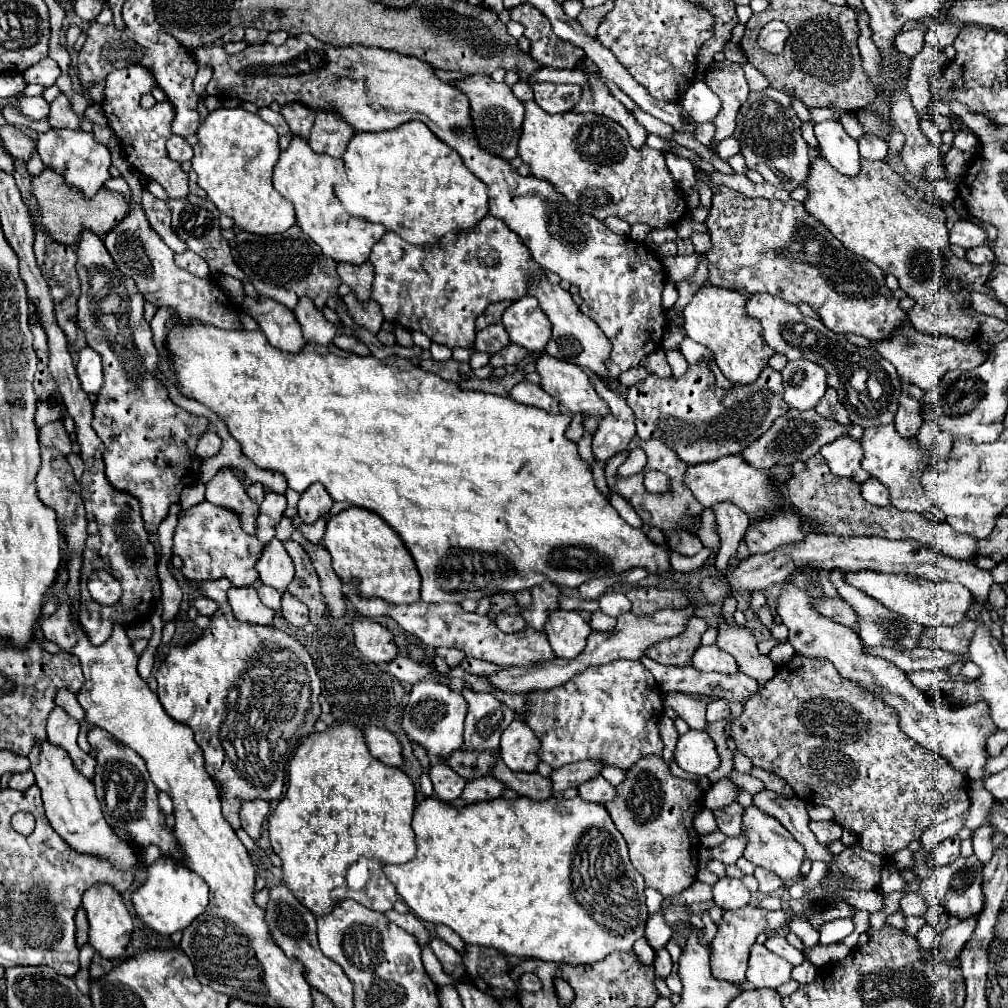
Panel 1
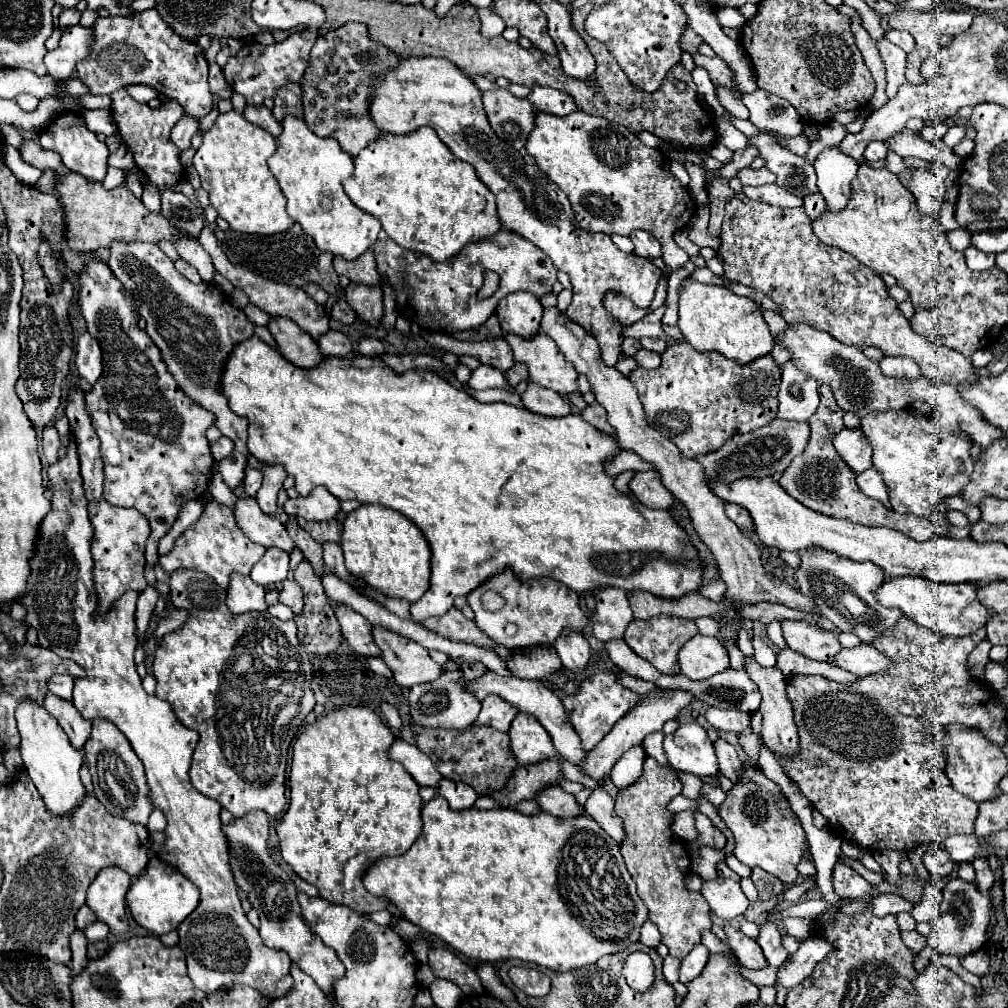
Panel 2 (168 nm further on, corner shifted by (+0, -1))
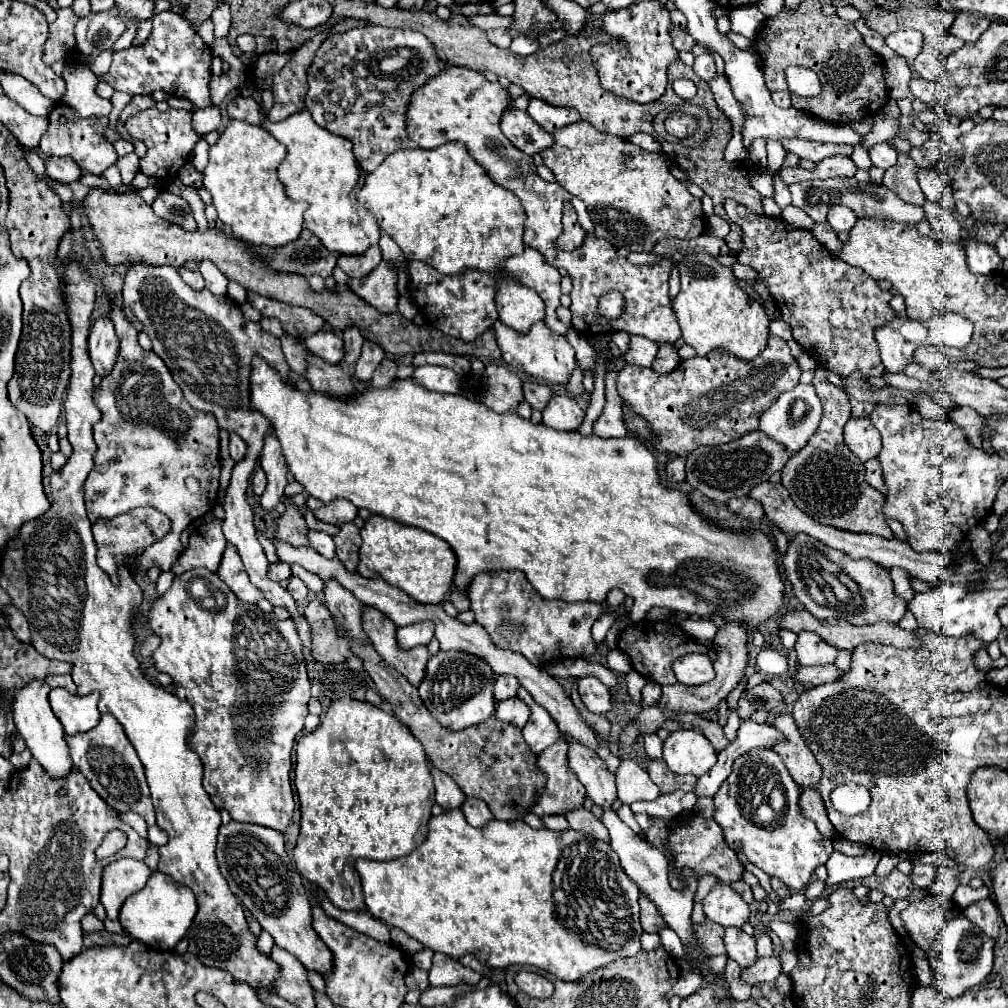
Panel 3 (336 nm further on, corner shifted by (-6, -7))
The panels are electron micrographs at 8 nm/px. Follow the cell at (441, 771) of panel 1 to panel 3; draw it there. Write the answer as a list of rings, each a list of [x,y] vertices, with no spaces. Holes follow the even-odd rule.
[[[466,796],[466,800],[464,800],[464,804],[460,806],[460,810],[462,810],[466,822],[472,824],[474,828],[480,828],[480,826],[484,826],[484,824],[488,824],[488,822],[492,820],[492,814],[490,814],[488,806],[486,806],[480,798],[470,798],[470,796]]]

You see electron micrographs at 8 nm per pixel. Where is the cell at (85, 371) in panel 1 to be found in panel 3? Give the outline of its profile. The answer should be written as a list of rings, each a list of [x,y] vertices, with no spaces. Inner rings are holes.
[[[100,316],[94,326],[90,328],[88,336],[88,354],[94,364],[96,376],[106,378],[116,362],[118,354],[118,338],[114,332],[114,326],[108,316]]]

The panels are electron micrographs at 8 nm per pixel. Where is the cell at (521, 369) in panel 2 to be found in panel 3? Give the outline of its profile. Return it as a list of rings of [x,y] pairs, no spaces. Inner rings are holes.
[[[532,380],[522,382],[522,392],[524,392],[524,400],[536,410],[542,410],[546,406],[548,398],[552,396],[552,390],[548,386],[532,382]]]

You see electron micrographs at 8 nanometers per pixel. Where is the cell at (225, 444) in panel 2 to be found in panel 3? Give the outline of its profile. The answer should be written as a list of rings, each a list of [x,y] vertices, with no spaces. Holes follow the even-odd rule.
[[[232,434],[232,436],[230,436],[228,452],[230,452],[230,458],[236,460],[236,462],[238,462],[240,458],[244,458],[244,454],[246,454],[246,446],[244,446],[244,440],[242,440],[238,434]]]

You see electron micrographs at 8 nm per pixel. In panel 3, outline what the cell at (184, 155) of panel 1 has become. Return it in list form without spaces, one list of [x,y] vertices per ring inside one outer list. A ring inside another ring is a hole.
[[[210,106],[208,110],[194,110],[192,114],[192,128],[196,134],[204,136],[220,126],[220,110],[216,106]]]

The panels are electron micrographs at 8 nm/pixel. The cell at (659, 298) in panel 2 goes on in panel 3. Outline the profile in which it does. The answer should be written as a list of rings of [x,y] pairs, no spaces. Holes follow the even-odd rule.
[[[632,336],[630,338],[630,350],[626,352],[624,360],[628,364],[636,364],[636,366],[652,366],[652,362],[656,360],[658,354],[658,344],[648,340],[646,336]]]

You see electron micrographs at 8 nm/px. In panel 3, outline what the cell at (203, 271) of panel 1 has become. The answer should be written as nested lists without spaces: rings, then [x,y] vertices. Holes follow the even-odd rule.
[[[180,268],[180,276],[182,276],[182,280],[184,280],[190,288],[194,288],[194,290],[202,290],[202,288],[204,288],[204,278],[202,278],[200,272],[190,272],[190,270],[186,270],[186,268]]]

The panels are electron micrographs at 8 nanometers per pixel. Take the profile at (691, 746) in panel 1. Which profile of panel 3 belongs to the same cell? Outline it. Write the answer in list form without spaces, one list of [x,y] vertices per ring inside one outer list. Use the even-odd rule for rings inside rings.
[[[676,730],[664,742],[664,762],[676,774],[702,776],[716,764],[716,752],[698,730]]]

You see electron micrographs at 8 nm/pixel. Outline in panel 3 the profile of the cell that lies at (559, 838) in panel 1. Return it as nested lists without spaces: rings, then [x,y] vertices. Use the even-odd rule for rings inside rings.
[[[458,808],[444,810],[440,816],[432,816],[428,824],[430,824],[428,826],[430,832],[428,832],[426,842],[422,846],[418,846],[412,854],[398,858],[398,860],[390,860],[390,862],[368,860],[368,858],[356,860],[356,870],[360,874],[362,888],[364,888],[364,900],[366,900],[366,906],[374,918],[382,920],[388,926],[396,926],[396,928],[404,930],[408,936],[416,938],[418,942],[422,942],[426,948],[430,948],[434,952],[444,952],[452,958],[458,958],[464,954],[474,954],[480,964],[490,966],[490,968],[508,968],[514,964],[536,966],[536,968],[542,968],[566,982],[574,982],[596,968],[602,968],[618,958],[636,956],[640,952],[640,936],[644,934],[644,930],[640,926],[640,906],[638,906],[640,890],[624,874],[618,854],[612,850],[612,846],[608,842],[596,840],[596,838],[592,838],[584,832],[576,832],[572,828],[562,830],[562,832],[548,830],[548,828],[534,830],[522,820],[514,820],[514,822],[490,820],[486,826],[474,828],[464,820],[464,816]]]

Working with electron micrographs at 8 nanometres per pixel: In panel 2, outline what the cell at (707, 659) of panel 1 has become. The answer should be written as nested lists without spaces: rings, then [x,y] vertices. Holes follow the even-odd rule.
[[[694,636],[678,652],[678,666],[690,680],[704,680],[728,668],[726,648],[710,636]]]

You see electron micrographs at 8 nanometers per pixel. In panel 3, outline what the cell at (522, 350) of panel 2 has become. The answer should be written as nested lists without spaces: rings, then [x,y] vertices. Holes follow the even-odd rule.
[[[498,320],[494,324],[494,332],[496,332],[498,346],[502,350],[502,358],[510,368],[526,372],[530,378],[542,380],[552,386],[556,384],[564,386],[570,382],[570,376],[576,368],[576,358],[574,358],[574,348],[570,346],[566,336],[552,332],[544,322],[538,322],[536,326],[532,326],[528,334],[516,334],[516,330],[508,330],[508,326],[504,326]]]

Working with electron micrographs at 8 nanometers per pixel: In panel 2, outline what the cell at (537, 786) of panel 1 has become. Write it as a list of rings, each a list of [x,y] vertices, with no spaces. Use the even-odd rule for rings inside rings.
[[[552,786],[546,788],[538,794],[536,802],[540,804],[540,808],[548,814],[554,814],[558,818],[570,818],[570,816],[584,816],[586,812],[582,810],[582,806],[576,802],[576,798],[568,792],[564,792],[560,786]]]

